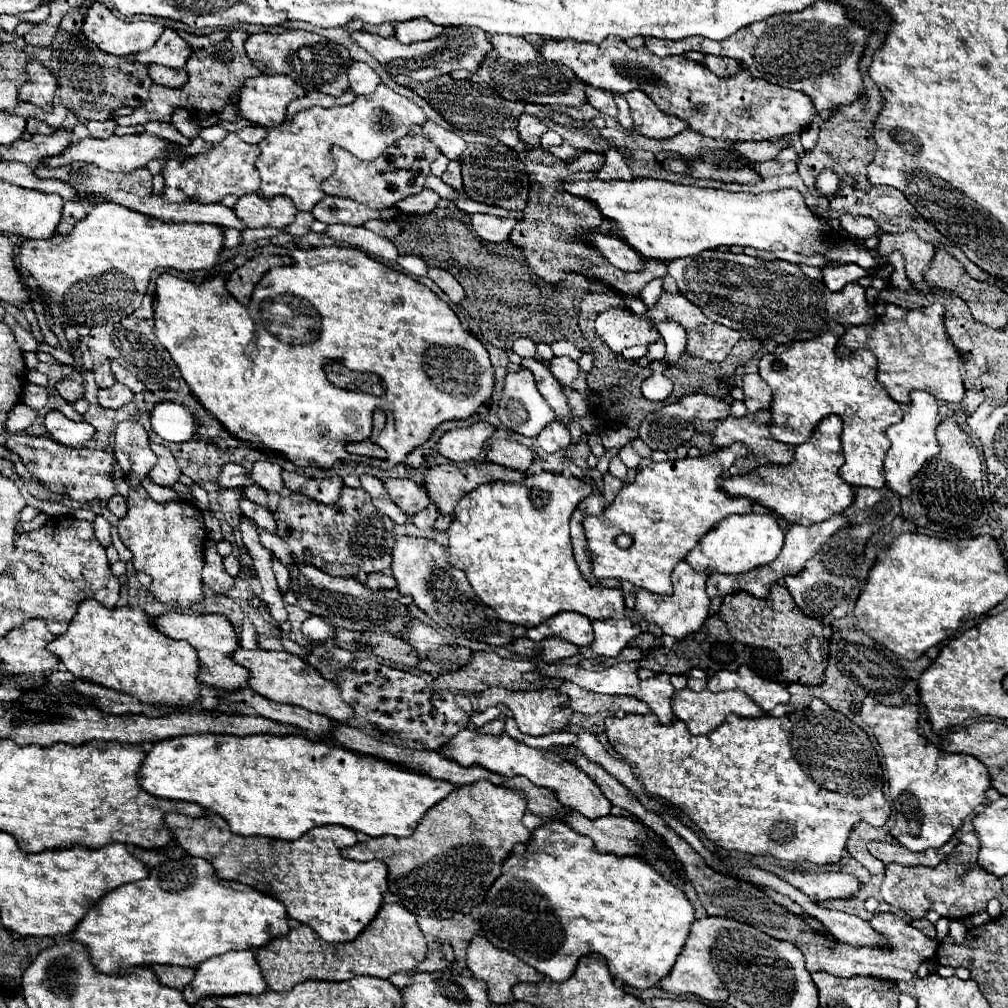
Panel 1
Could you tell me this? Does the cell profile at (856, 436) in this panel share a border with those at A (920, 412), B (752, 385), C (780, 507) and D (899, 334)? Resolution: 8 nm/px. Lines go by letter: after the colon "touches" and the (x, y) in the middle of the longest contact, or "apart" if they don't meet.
A: touches (890, 444)
B: touches (770, 389)
C: touches (841, 442)
D: touches (876, 374)

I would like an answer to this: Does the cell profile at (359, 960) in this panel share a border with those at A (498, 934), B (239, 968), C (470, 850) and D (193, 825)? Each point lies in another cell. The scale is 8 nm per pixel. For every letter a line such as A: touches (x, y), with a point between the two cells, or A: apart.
A: apart
B: touches (260, 969)
C: touches (407, 909)
D: touches (343, 942)

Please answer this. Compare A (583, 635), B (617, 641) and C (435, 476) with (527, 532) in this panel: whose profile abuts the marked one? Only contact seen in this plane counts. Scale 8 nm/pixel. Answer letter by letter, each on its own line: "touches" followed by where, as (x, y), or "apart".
A: touches (558, 613)
B: touches (608, 617)
C: touches (486, 483)

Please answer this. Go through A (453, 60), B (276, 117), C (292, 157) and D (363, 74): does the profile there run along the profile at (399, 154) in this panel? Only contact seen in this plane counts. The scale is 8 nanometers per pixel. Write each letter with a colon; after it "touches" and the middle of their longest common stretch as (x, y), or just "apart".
A: apart
B: apart
C: touches (358, 157)
D: apart

